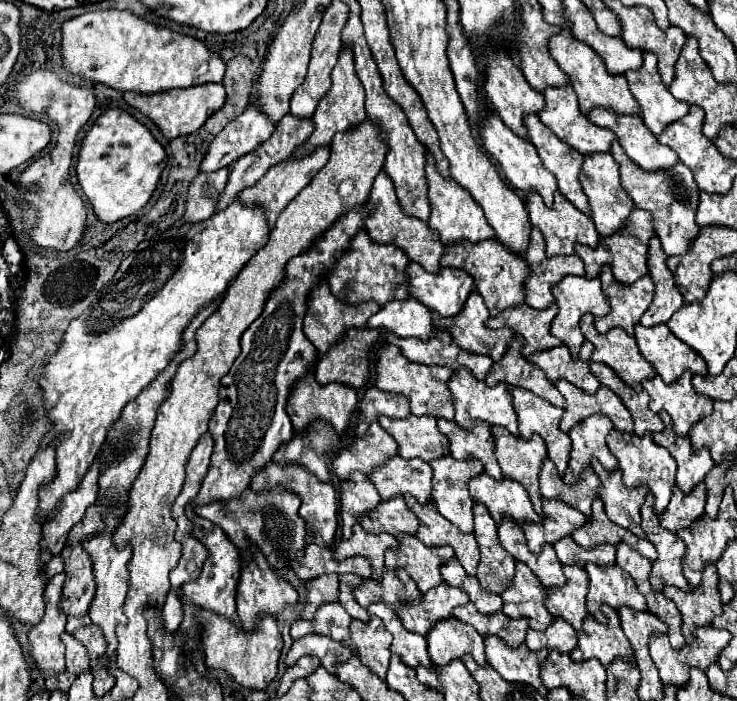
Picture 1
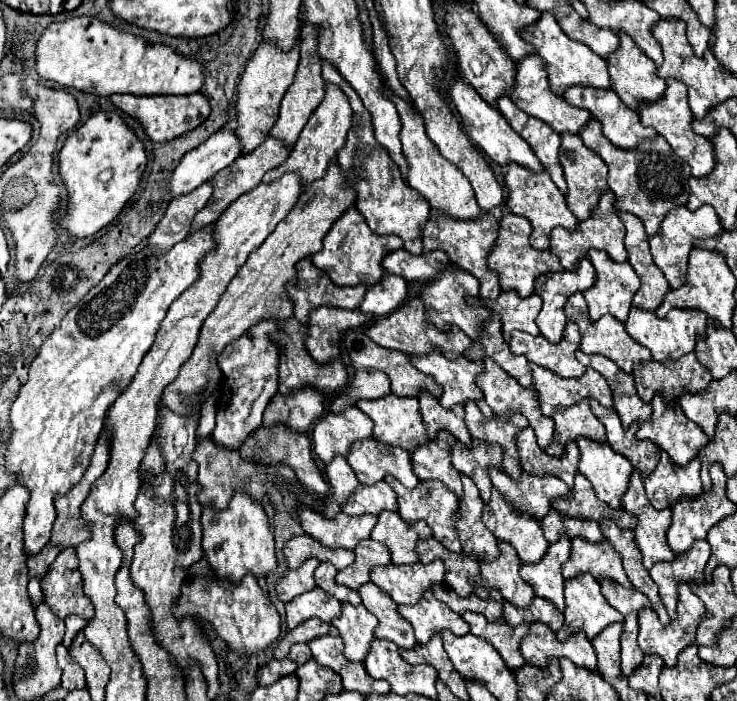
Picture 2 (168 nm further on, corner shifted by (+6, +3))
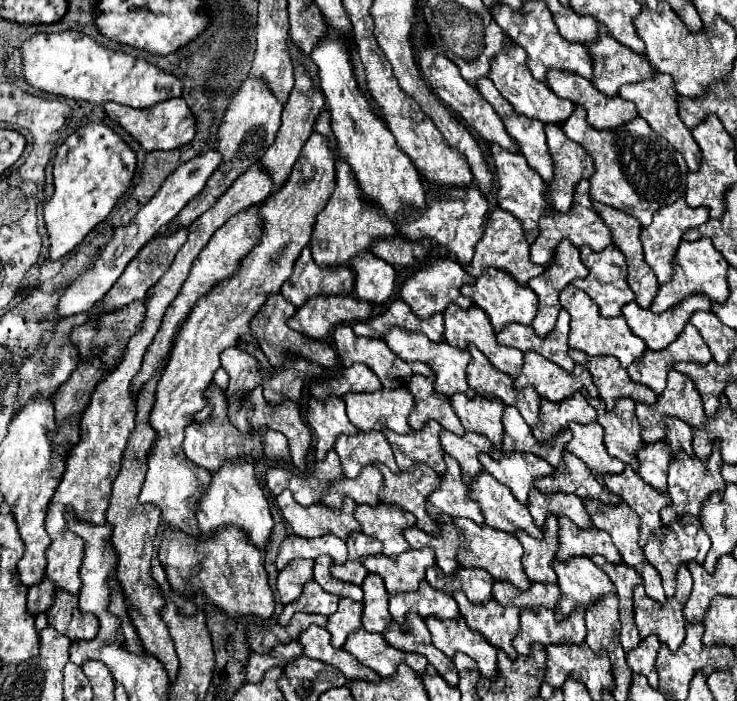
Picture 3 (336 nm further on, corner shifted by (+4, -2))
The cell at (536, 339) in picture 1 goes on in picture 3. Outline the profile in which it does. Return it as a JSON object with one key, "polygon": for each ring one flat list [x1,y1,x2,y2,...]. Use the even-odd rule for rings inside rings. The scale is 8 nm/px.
{"polygon":[[487,269,485,275,481,275,475,281,475,285,463,287,463,295,471,297,473,303,489,315,495,333,503,331,503,327,507,327,507,323,523,323,525,327,529,327,537,315,537,295,529,287,515,283,515,279,511,275,507,275,505,271,499,271,499,269]]}

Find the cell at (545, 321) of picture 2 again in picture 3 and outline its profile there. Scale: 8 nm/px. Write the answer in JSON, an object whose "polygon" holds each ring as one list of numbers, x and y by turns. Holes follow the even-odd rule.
{"polygon":[[565,239,557,247,555,263,551,263,545,273,529,281,529,287,539,297,539,311,531,325,539,337,549,335,555,329,557,315,561,311,559,293,575,279,585,279,587,273,587,267,581,263,579,249]]}

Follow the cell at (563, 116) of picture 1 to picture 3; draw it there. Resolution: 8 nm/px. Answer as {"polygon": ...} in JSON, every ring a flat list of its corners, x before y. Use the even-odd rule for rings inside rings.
{"polygon":[[515,45,511,51,501,51,491,59,491,81,499,89,499,93,515,107,517,113,529,117,529,119,539,119,543,123,553,123,553,125,563,125,567,117,575,111,575,103,557,97,545,83,539,83,531,71,527,71,527,53]]}

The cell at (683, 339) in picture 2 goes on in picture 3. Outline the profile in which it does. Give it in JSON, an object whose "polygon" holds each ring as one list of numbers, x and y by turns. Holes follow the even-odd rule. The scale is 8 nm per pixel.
{"polygon":[[691,295,671,311,659,315,649,309,641,309,637,303,627,303,623,307,623,317,633,335,641,337,651,351,663,351,679,333,683,333,683,327,695,311,711,311,707,295]]}

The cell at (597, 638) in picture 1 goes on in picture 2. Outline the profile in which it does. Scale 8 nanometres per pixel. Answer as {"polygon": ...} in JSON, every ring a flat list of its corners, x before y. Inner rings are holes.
{"polygon":[[577,574,565,580,565,622,557,632,559,640,583,630,589,638,613,622,623,622,621,614,603,598,599,582,591,574]]}

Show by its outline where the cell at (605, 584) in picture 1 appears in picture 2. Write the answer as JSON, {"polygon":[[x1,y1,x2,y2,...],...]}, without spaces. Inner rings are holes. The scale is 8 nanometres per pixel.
{"polygon":[[581,536,571,538,571,556,563,564,563,578,573,578,581,572,589,572,595,578,613,578,625,588,631,588,631,582,623,572,619,552,607,540,587,542]]}

